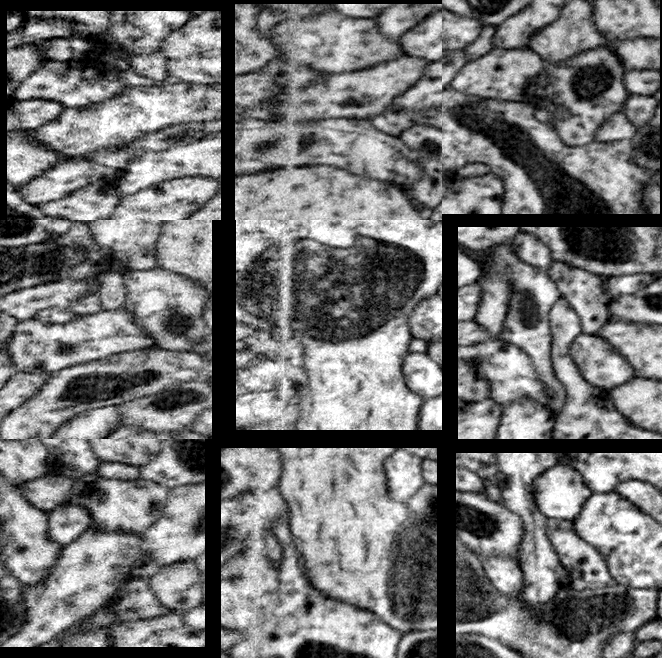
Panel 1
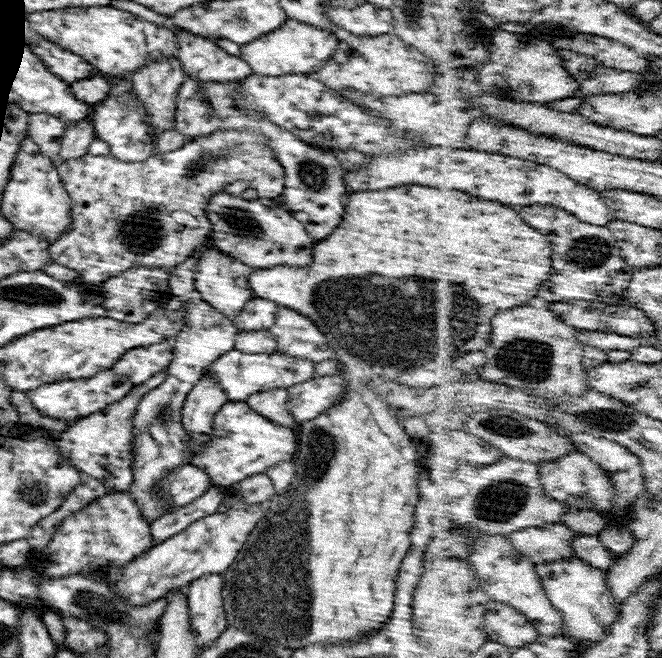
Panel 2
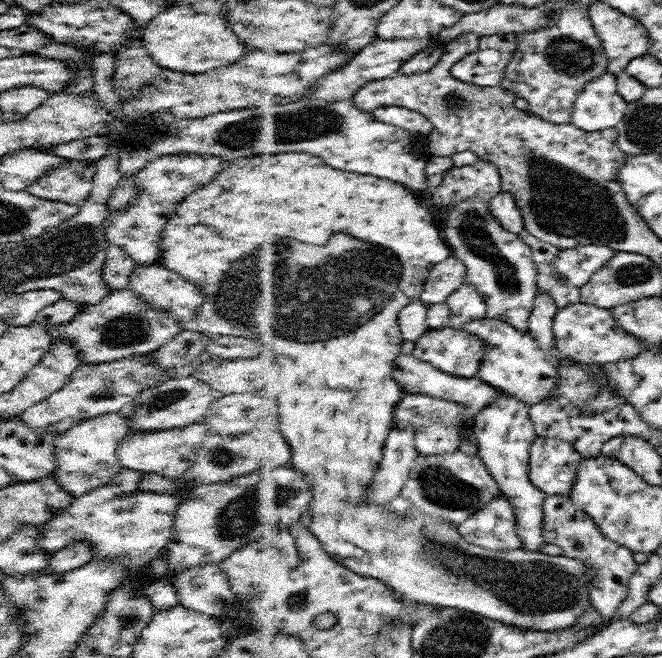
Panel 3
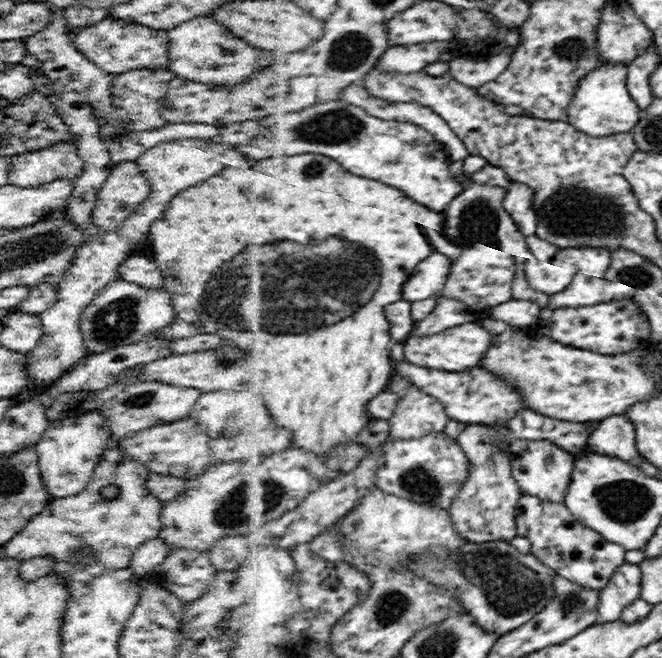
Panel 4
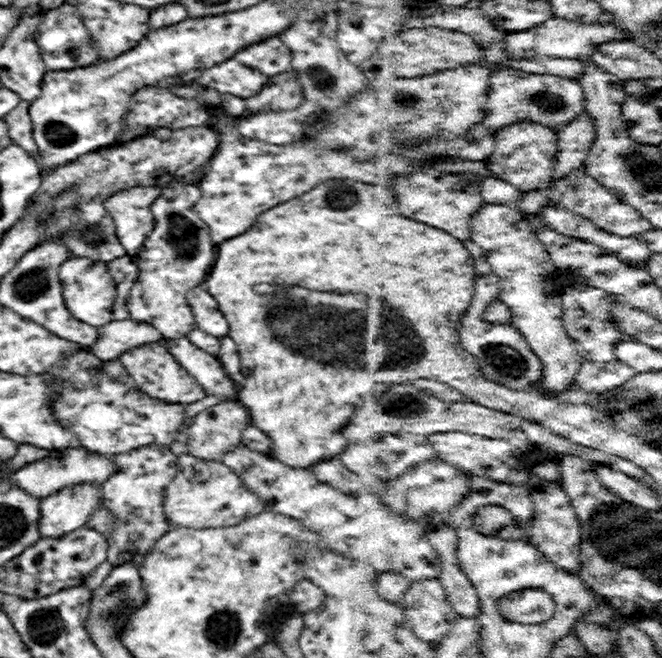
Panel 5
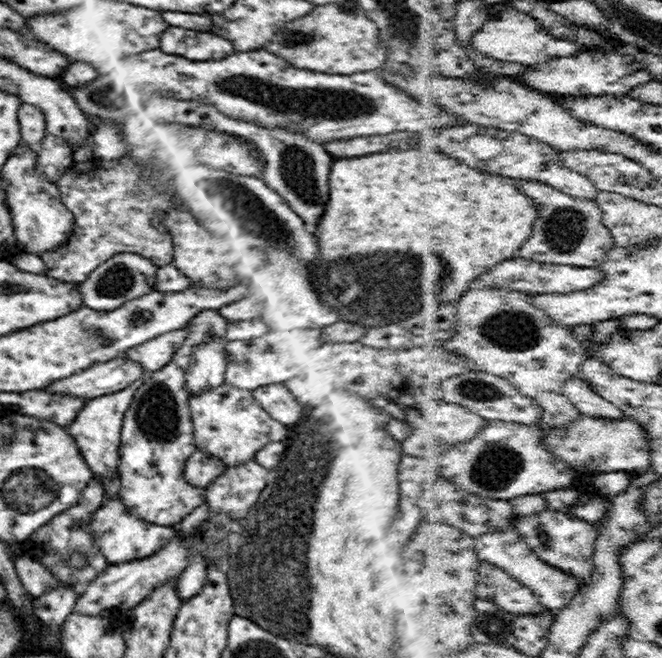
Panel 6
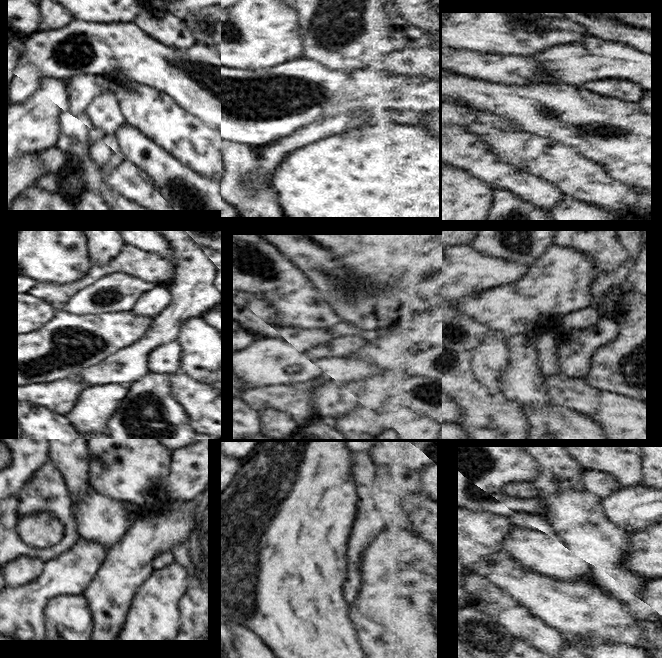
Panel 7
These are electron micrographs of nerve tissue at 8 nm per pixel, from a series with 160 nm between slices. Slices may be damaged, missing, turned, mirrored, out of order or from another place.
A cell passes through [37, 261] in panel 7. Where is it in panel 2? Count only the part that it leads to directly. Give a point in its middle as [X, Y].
[35, 202]

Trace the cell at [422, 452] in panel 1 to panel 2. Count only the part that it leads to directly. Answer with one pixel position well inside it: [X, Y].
[243, 444]

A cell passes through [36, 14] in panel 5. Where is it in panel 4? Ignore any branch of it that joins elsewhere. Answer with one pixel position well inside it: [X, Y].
[640, 69]

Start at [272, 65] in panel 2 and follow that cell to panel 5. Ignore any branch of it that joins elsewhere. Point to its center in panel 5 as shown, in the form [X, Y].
[271, 58]

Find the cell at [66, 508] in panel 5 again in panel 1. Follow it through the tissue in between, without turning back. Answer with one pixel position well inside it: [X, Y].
[560, 493]

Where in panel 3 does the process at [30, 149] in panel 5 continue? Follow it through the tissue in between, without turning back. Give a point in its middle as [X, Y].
[563, 181]

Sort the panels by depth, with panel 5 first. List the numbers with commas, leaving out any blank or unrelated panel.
5, 4, 3, 1, 2, 6, 7

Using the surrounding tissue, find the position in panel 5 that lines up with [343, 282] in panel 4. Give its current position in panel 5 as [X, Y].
[285, 319]

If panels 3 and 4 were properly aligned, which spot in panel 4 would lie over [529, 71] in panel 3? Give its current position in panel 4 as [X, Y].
[541, 76]

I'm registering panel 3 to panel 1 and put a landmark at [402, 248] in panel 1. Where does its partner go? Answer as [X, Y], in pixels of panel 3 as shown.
[382, 245]

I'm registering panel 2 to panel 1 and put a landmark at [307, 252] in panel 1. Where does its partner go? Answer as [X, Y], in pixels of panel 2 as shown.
[423, 287]

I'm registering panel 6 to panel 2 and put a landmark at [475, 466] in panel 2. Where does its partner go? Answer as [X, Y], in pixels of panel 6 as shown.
[464, 433]

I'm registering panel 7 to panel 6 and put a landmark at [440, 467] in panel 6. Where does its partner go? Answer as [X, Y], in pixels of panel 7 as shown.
[404, 476]

